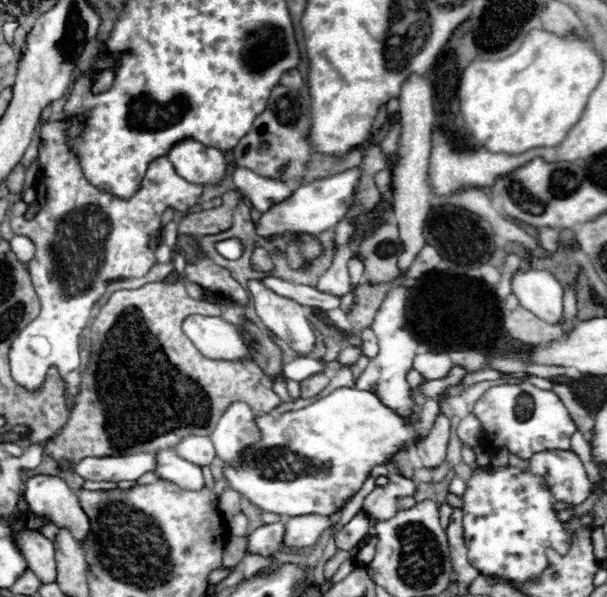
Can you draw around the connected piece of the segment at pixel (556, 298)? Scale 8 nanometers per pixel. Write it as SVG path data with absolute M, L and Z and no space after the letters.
M516 269L512 275L512 293L520 305L548 323L562 321L562 285L548 271Z

